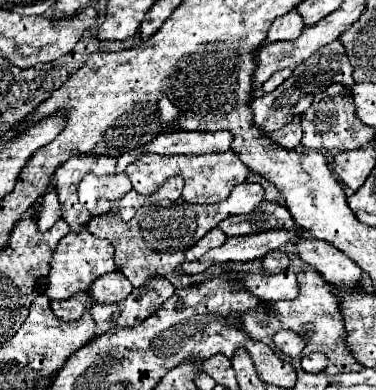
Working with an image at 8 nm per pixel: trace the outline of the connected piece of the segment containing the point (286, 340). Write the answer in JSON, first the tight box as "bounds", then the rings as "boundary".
{"bounds":[274,330,306,356],"boundary":[[[278,330],[276,334],[274,334],[274,346],[282,352],[282,354],[286,354],[286,356],[300,356],[300,352],[304,350],[304,346],[306,346],[306,342],[304,342],[304,338],[298,334],[298,332],[294,332],[294,330]]]}

